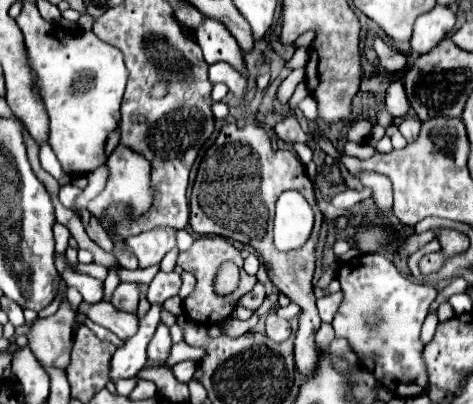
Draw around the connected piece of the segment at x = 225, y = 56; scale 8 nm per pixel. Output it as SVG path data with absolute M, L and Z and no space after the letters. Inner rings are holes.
M204 19L202 27L196 29L196 41L204 51L204 61L208 65L216 61L228 61L232 67L236 67L242 75L246 75L244 61L242 61L242 51L236 43L236 39L220 25L220 21Z

